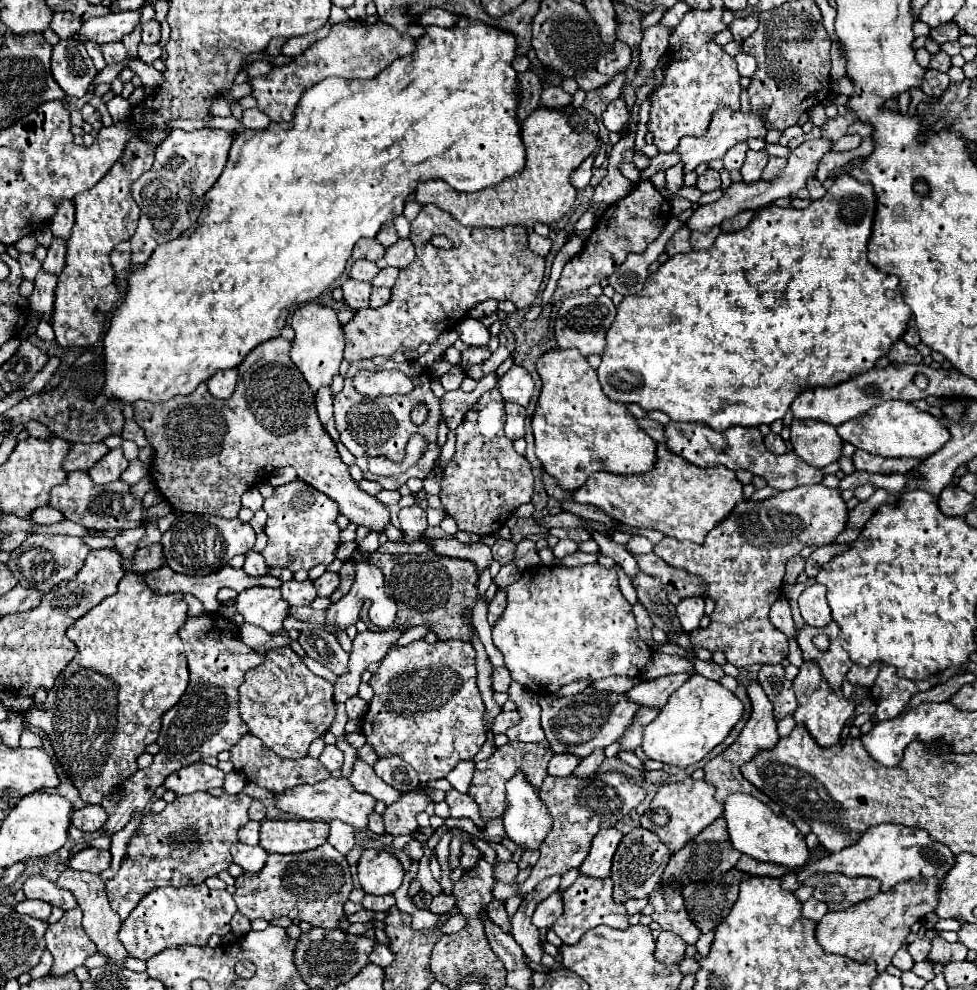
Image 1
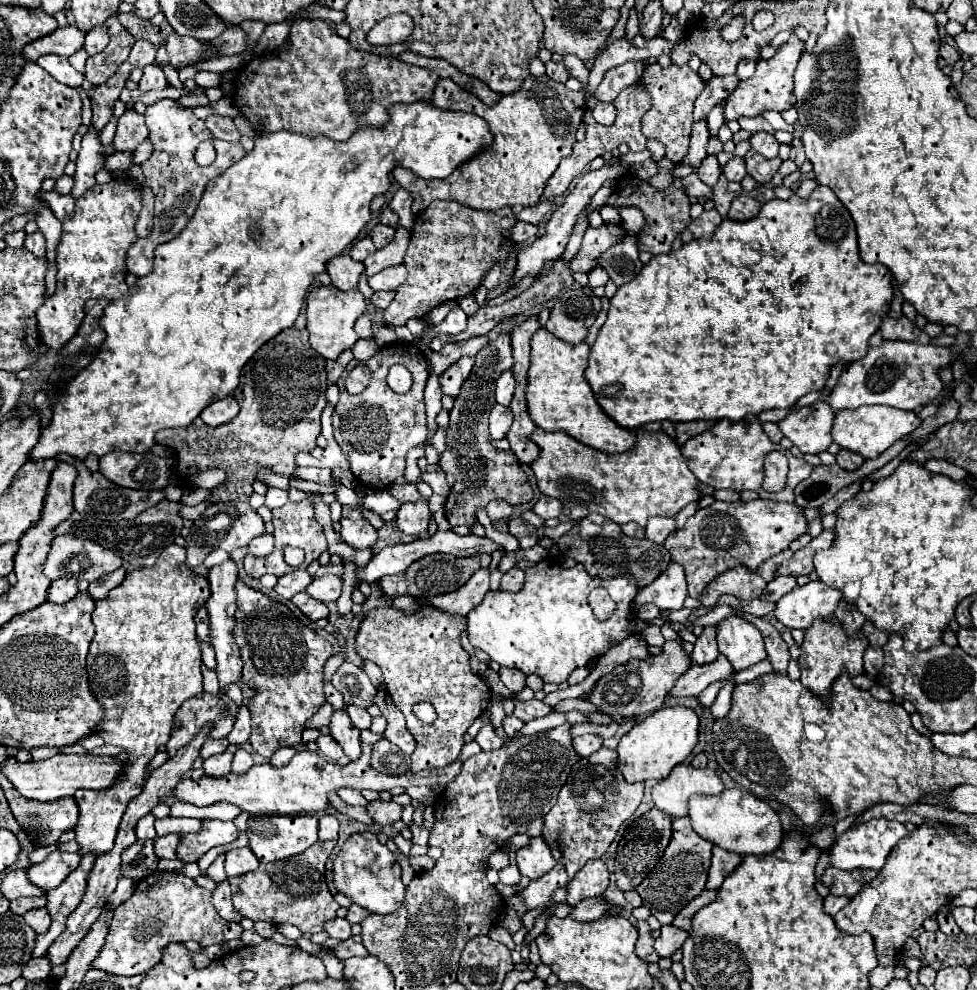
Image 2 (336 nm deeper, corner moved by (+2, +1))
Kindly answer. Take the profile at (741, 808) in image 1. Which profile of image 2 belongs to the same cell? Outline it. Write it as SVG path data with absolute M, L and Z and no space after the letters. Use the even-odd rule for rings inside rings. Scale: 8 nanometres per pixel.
M739 788L723 790L717 796L691 796L689 800L689 818L693 830L705 840L721 846L729 852L747 856L747 854L769 854L783 842L783 826L779 814L761 798L747 794Z

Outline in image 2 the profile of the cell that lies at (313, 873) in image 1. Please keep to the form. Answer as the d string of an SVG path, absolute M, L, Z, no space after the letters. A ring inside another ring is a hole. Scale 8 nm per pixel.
M315 842L301 854L285 860L259 864L257 870L239 878L229 878L235 908L253 922L265 920L269 924L293 924L301 932L323 932L325 922L337 918L339 904L325 882L325 862L335 848L335 842Z

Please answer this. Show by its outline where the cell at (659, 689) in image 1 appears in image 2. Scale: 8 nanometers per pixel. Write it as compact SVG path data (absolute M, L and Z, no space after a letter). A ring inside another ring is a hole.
M705 626L701 636L695 642L695 650L691 652L691 664L711 664L719 656L717 640L715 640L715 626Z

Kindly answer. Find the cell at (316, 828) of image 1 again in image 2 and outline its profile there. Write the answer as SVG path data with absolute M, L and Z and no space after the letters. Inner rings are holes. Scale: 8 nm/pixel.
M249 816L247 836L253 854L261 862L283 860L307 850L317 842L317 820L313 816Z

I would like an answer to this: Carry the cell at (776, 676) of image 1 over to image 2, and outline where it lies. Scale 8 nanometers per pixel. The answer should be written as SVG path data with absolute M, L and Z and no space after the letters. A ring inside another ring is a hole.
M749 616L749 620L759 628L759 632L763 634L765 640L765 648L767 648L767 658L773 666L775 674L787 674L787 664L789 664L789 646L783 642L781 634L765 620Z

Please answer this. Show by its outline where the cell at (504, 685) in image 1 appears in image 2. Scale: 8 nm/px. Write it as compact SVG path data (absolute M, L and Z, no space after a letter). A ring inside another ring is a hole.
M501 668L499 670L499 676L501 676L501 682L511 690L511 692L521 692L525 688L525 674L515 670L515 668Z

